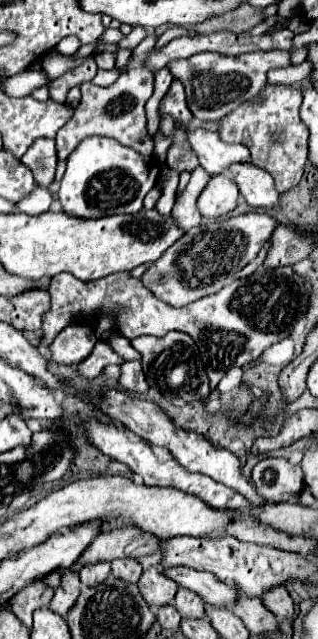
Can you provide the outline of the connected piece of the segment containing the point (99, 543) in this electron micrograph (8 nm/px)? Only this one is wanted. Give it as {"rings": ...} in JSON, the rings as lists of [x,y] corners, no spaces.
{"rings":[[[124,527],[124,529],[112,529],[102,531],[78,557],[78,561],[68,569],[56,569],[48,573],[42,581],[46,581],[48,587],[58,589],[62,583],[62,577],[66,573],[78,573],[84,565],[92,565],[98,561],[112,563],[114,559],[126,559],[126,557],[142,557],[150,555],[158,549],[158,539],[152,533],[146,533],[136,527]]]}

